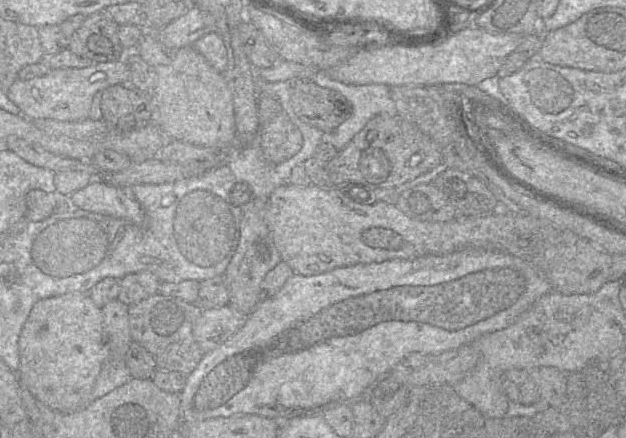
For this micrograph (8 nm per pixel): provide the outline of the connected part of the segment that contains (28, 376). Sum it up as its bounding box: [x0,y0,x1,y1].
[19,292,110,413]

